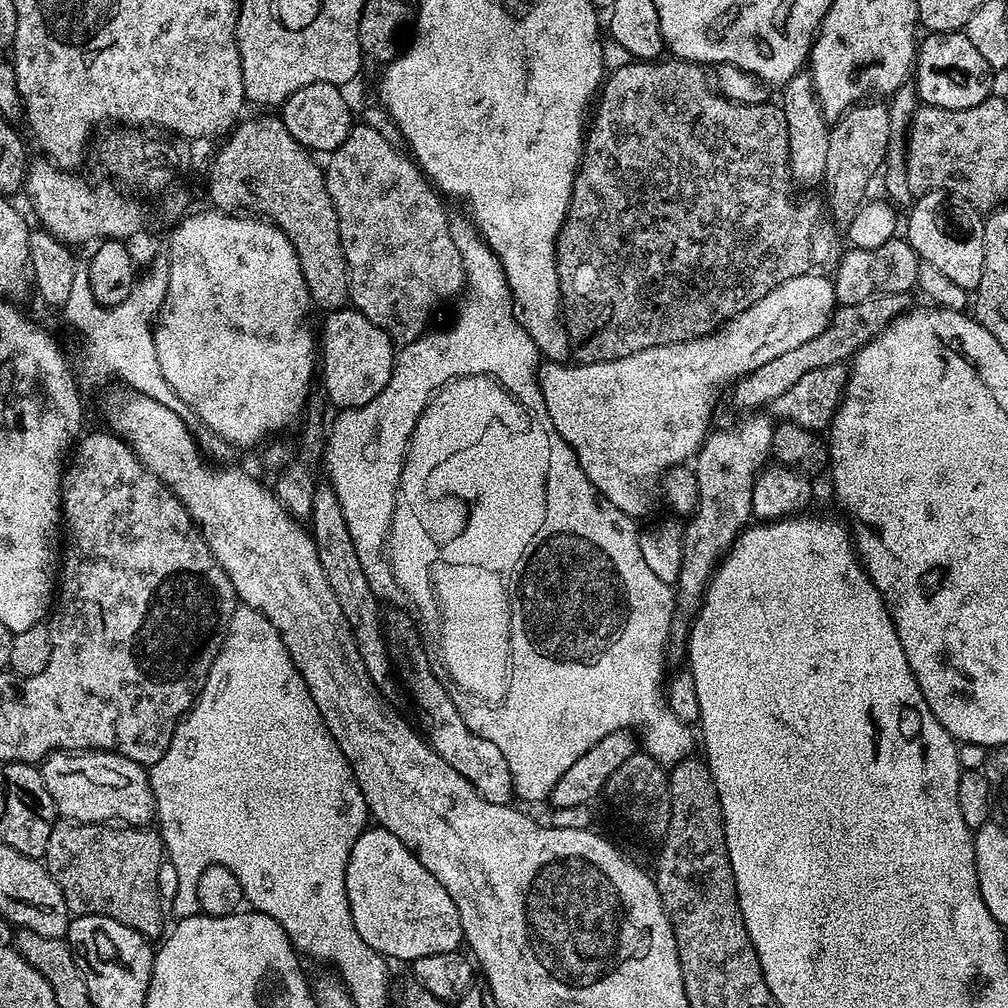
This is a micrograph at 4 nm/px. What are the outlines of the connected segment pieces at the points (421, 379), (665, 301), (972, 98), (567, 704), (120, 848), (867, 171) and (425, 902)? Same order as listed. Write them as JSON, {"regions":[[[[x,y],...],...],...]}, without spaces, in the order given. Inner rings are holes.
{"regions":[[[[457,227],[452,233],[464,263],[468,292],[456,321],[441,332],[428,330],[403,345],[397,351],[392,377],[382,394],[361,408],[337,411],[327,429],[322,468],[328,471],[327,483],[341,503],[358,562],[367,569],[370,590],[375,594],[390,580],[389,565],[380,561],[380,551],[385,551],[389,543],[392,515],[398,512],[398,489],[408,440],[433,393],[458,376],[490,376],[530,413],[540,418],[548,415],[538,375],[541,354],[512,312],[512,292],[496,253],[468,228]]],[[[675,58],[665,59],[663,62],[631,62],[623,64],[621,68],[611,69],[603,81],[598,92],[598,104],[600,109],[596,112],[596,117],[591,117],[590,127],[586,132],[584,150],[580,157],[580,166],[576,169],[576,181],[572,183],[572,205],[568,207],[568,216],[564,220],[563,227],[556,239],[556,269],[558,270],[558,282],[560,283],[560,303],[562,305],[562,315],[564,318],[564,329],[568,332],[568,343],[570,352],[575,359],[582,364],[593,364],[594,362],[606,362],[607,360],[621,360],[638,350],[653,348],[659,344],[680,344],[684,340],[695,340],[698,336],[708,336],[715,332],[720,325],[728,320],[733,320],[742,310],[746,310],[758,298],[770,294],[782,282],[786,282],[790,273],[796,274],[800,268],[806,264],[805,256],[808,250],[808,237],[811,236],[813,228],[818,223],[821,215],[820,208],[812,200],[796,200],[792,193],[794,189],[793,181],[789,175],[788,142],[786,130],[786,118],[784,109],[779,103],[769,102],[766,104],[739,104],[733,100],[727,100],[715,90],[710,90],[704,84],[700,84],[700,79],[704,76],[705,69],[699,64],[694,64],[690,60],[678,60]],[[664,204],[684,204],[684,208],[664,208]]],[[[933,32],[916,49],[914,87],[917,97],[929,108],[962,110],[978,106],[990,95],[990,69],[965,32]]],[[[590,478],[584,479],[584,484],[580,484],[580,492],[576,492],[576,496],[572,496],[572,488],[560,488],[560,490],[553,490],[554,489],[550,488],[545,491],[545,504],[547,506],[547,510],[544,515],[544,521],[540,527],[539,534],[534,538],[532,549],[524,554],[522,570],[517,571],[515,575],[511,577],[511,580],[513,579],[513,584],[512,588],[510,587],[510,595],[508,597],[508,609],[510,610],[510,646],[508,647],[508,662],[510,667],[508,669],[508,693],[505,694],[503,700],[495,706],[489,706],[483,702],[477,702],[471,698],[460,698],[456,700],[456,709],[458,710],[458,714],[462,714],[462,722],[466,722],[466,726],[470,729],[470,731],[474,734],[478,734],[482,738],[486,738],[486,742],[494,742],[494,746],[498,746],[498,750],[502,750],[502,758],[506,758],[506,766],[512,775],[512,786],[515,795],[517,797],[521,796],[524,800],[547,801],[549,797],[551,797],[552,791],[554,790],[554,782],[558,782],[558,778],[562,778],[562,774],[566,774],[566,770],[570,770],[570,766],[574,766],[574,762],[578,762],[578,758],[582,758],[582,754],[586,754],[586,750],[590,750],[590,746],[594,746],[598,742],[602,742],[602,738],[606,738],[608,734],[614,734],[623,728],[632,730],[641,728],[641,730],[644,731],[644,740],[642,736],[643,751],[649,752],[649,754],[651,754],[651,756],[653,756],[653,758],[655,758],[665,770],[670,770],[678,762],[687,760],[693,755],[693,752],[688,748],[688,728],[680,725],[680,720],[677,713],[675,716],[674,713],[667,712],[667,710],[664,709],[663,702],[656,700],[660,696],[660,679],[664,676],[664,648],[666,652],[666,645],[670,640],[671,626],[674,622],[674,617],[672,617],[672,600],[674,604],[674,592],[670,587],[669,581],[656,580],[654,570],[650,570],[650,566],[646,566],[646,558],[642,558],[642,550],[640,549],[640,532],[638,531],[638,527],[636,528],[637,521],[633,519],[633,517],[627,516],[622,510],[618,510],[618,506],[611,504],[610,501],[606,499],[594,485],[592,485]],[[560,500],[580,500],[580,504],[576,504],[576,508],[572,508],[572,504],[564,504],[564,508],[560,508]]],[[[57,822],[50,830],[50,842],[46,842],[42,857],[44,867],[54,878],[54,882],[58,882],[72,916],[114,918],[114,922],[122,922],[122,926],[130,926],[138,930],[138,934],[149,938],[155,938],[156,935],[159,937],[165,931],[164,912],[160,909],[162,891],[159,886],[159,866],[165,860],[164,840],[155,827],[113,826],[108,822]]],[[[861,102],[831,125],[829,149],[826,155],[823,187],[828,187],[828,208],[831,219],[846,230],[863,207],[868,195],[868,183],[885,167],[888,145],[893,143],[888,105],[881,102]]],[[[365,827],[364,833],[350,850],[344,881],[350,914],[354,918],[354,930],[362,934],[362,942],[366,942],[366,946],[381,956],[393,961],[411,962],[426,954],[455,952],[461,947],[464,931],[458,918],[458,906],[454,906],[454,898],[446,894],[446,886],[442,886],[442,882],[438,882],[438,878],[434,878],[434,874],[430,874],[422,862],[418,862],[416,855],[385,828]]]]}

